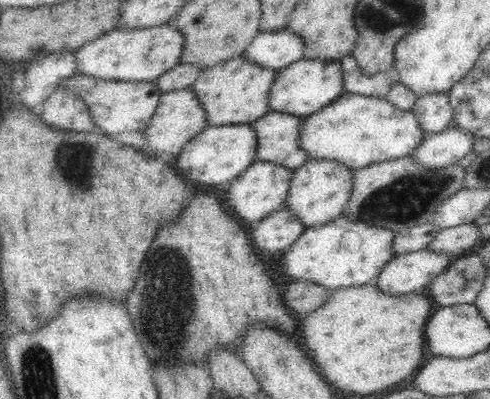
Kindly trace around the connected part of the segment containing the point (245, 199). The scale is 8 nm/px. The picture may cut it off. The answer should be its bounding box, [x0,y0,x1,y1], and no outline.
[225,161,292,227]

